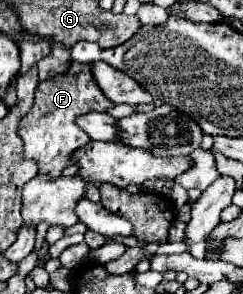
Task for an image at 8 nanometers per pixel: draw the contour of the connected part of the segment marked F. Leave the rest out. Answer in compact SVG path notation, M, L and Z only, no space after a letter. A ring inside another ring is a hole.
M71 63L65 73L41 81L35 89L35 103L19 127L25 157L39 163L39 173L57 179L61 171L71 165L71 153L91 141L89 135L75 125L75 117L89 111L105 111L111 105L113 103L97 87L91 75L91 65Z

